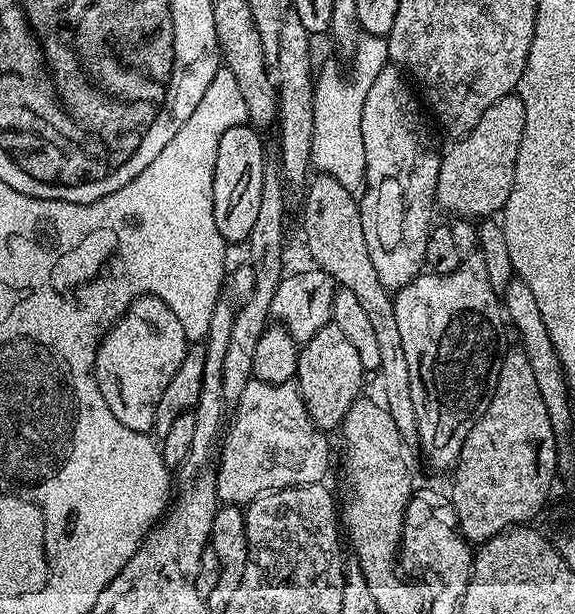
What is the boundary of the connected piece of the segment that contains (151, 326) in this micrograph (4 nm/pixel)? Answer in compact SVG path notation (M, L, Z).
M144 295L137 297L123 316L108 329L95 352L95 382L99 384L101 395L105 395L105 403L109 403L109 411L129 427L129 431L150 434L157 414L157 403L165 392L165 387L176 375L182 360L189 348L189 342L181 323L177 319L174 308L166 305L160 297Z

